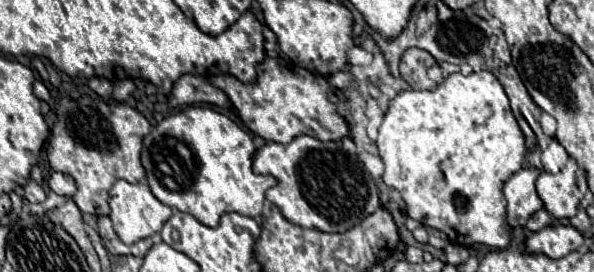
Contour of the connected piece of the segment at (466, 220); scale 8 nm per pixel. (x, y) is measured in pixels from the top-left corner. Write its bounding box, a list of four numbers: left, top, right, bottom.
[377,71,527,249]

